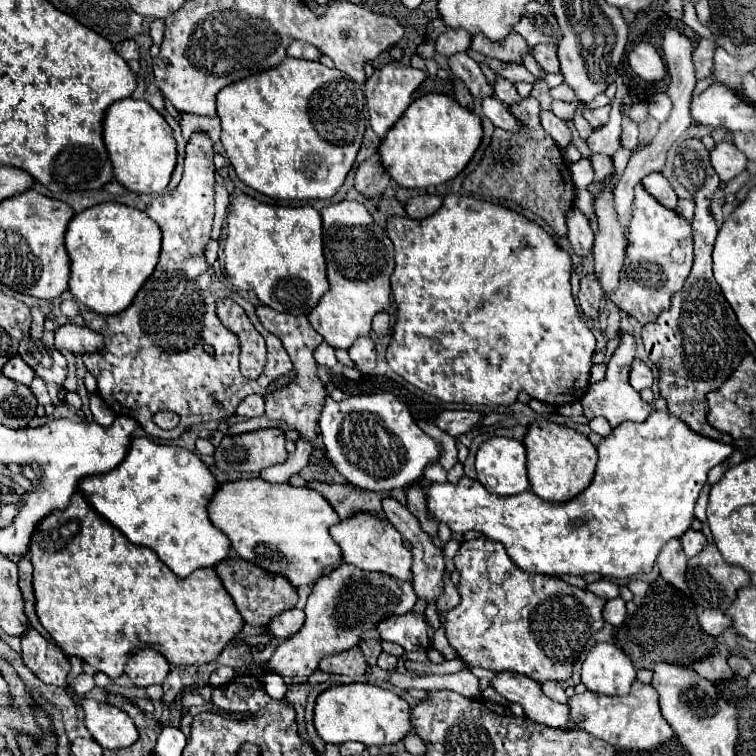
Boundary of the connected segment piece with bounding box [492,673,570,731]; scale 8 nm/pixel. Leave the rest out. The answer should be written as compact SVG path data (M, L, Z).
M498 673L498 677L492 681L492 687L498 689L498 693L508 701L520 703L528 719L552 729L570 729L570 707L544 697L540 683L532 681L530 677Z

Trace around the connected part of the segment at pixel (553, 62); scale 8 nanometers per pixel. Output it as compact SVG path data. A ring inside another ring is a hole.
M538 44L532 49L532 55L547 73L558 73L560 71L560 61L556 57L554 45Z

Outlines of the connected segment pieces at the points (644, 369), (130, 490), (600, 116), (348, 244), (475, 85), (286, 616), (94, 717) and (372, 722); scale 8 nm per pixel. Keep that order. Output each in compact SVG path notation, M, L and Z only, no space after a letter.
M634 359L632 361L632 367L630 367L630 385L636 389L636 391L642 391L646 387L652 387L654 379L652 379L652 371L650 367L644 363L644 361L638 361Z
M134 439L124 461L112 471L84 477L78 483L78 491L86 497L86 501L100 517L120 529L132 543L156 551L164 565L168 565L178 577L188 577L200 567L214 567L222 559L226 559L230 551L230 541L224 537L224 533L212 527L212 521L208 521L206 505L208 499L214 495L216 487L218 481L212 477L212 473L196 453L174 445L158 445L148 439Z
M606 105L597 109L586 109L583 112L584 118L589 122L593 127L603 126L609 120L609 114L611 111L611 105Z
M340 201L328 205L320 211L320 215L322 215L322 229L324 229L322 241L324 241L324 257L326 257L330 289L310 311L308 321L330 347L348 349L352 341L356 341L356 337L370 333L372 317L378 311L390 307L390 275L394 271L394 247L390 237L386 235L386 229L372 219L368 209L360 201Z
M456 53L450 57L450 73L454 77L462 79L474 97L478 97L478 99L494 97L494 89L486 81L478 63L468 57L468 53Z
M290 609L286 613L280 613L280 617L274 617L272 623L266 627L266 633L272 633L276 639L288 639L298 633L302 625L304 613L300 609Z
M82 698L81 705L84 707L84 725L102 749L124 749L134 745L138 731L128 713L91 698Z
M352 683L336 685L320 693L314 709L314 727L326 743L342 745L346 741L358 741L362 745L394 745L404 741L412 731L410 705L396 693L378 685Z

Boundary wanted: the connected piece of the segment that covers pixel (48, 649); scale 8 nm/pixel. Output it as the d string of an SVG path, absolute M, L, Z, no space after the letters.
M32 627L22 637L22 661L40 681L66 687L66 675L70 671L66 655L54 643L48 643Z

